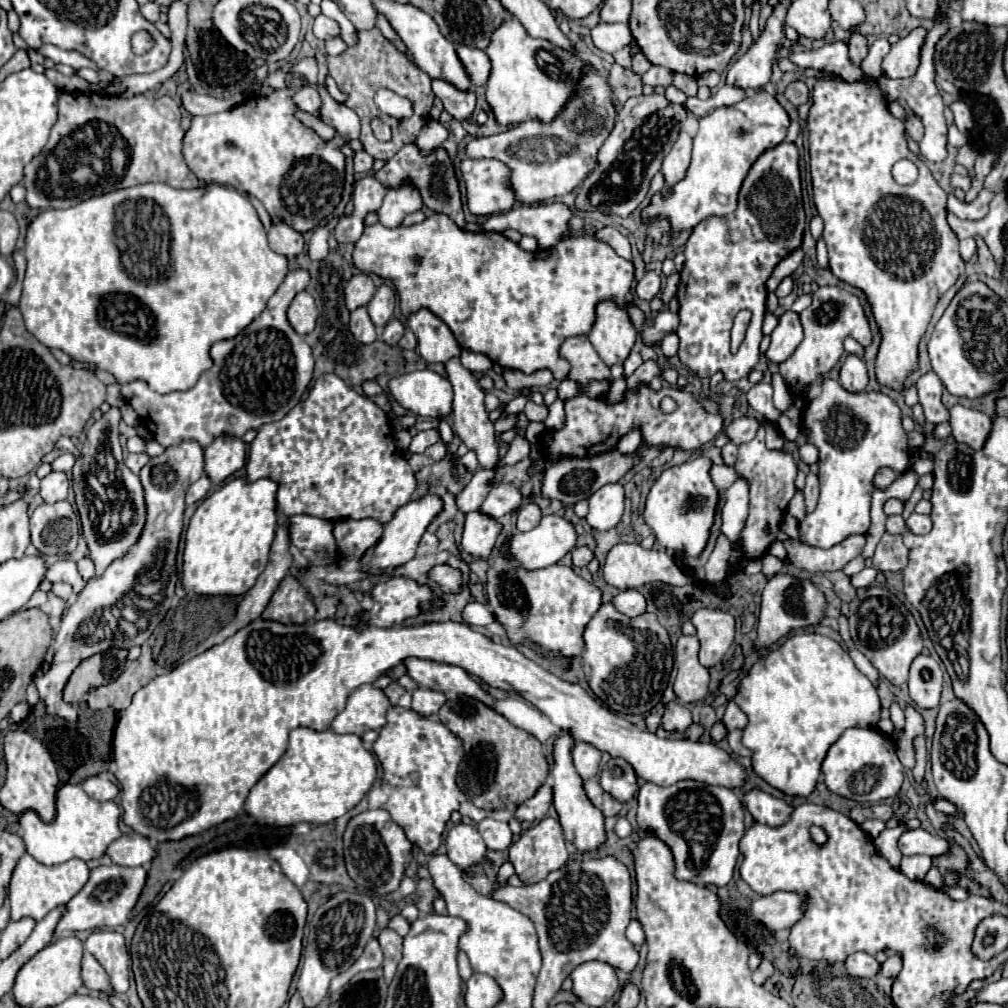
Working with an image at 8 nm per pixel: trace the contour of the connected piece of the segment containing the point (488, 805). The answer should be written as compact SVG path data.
M461 698L457 702L447 702L439 710L439 720L463 740L463 748L465 748L465 760L461 762L457 774L457 786L461 788L463 794L469 796L469 800L477 808L515 812L517 806L529 800L529 796L533 796L547 778L549 766L543 756L541 742L529 732L509 724L501 714L495 714L485 704L477 702L475 710L463 706L465 700L467 698Z

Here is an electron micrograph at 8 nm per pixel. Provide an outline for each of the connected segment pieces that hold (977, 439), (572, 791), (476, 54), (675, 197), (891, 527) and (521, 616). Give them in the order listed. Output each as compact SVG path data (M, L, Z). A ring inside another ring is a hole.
M953 406L949 412L951 412L949 424L953 428L953 438L957 442L971 446L973 450L981 450L985 446L985 440L989 438L993 420L983 412L967 410L963 406Z
M561 732L561 736L555 738L553 742L553 790L555 790L555 810L559 814L559 824L563 828L565 840L579 852L595 852L603 842L605 842L605 830L603 830L603 814L593 802L585 796L583 780L577 776L577 770L573 768L573 736L569 732Z
M457 46L457 56L471 80L473 86L485 86L491 72L491 62L483 50L469 48L469 46Z
M755 90L733 106L717 108L699 118L699 132L693 138L693 158L685 178L673 186L653 194L651 202L641 210L643 224L669 220L669 238L677 238L683 230L693 230L709 216L727 216L737 208L741 184L755 160L781 144L787 136L789 116L775 96Z
M889 516L885 528L887 528L889 534L899 534L899 536L903 536L905 530L907 530L907 528L905 528L905 520L903 520L903 516Z
M493 556L487 572L489 606L497 622L505 628L511 644L531 644L545 652L575 656L583 648L583 630L597 614L603 594L597 586L585 582L569 566L553 564L543 570L527 572L515 560Z

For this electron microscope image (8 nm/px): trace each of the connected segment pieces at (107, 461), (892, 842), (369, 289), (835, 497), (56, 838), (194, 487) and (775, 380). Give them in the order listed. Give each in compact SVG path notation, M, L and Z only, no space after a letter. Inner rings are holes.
M111 408L107 414L103 414L103 418L87 430L81 458L77 458L73 466L75 504L97 576L101 576L101 572L105 572L113 560L125 558L129 548L137 542L137 536L141 536L141 528L145 528L145 492L139 476L133 474L121 458L123 452L117 430L119 420L119 408ZM125 520L129 520L129 524L123 524Z
M917 818L905 820L903 824L899 824L899 826L895 826L895 828L885 828L885 830L873 840L877 852L891 864L891 868L899 870L899 866L897 866L897 862L899 862L899 854L897 854L897 838L899 838L905 830L917 829L919 824L921 824L921 822L919 822Z
M355 274L349 284L345 286L345 306L349 312L365 306L375 294L375 284L367 274Z
M831 378L823 380L821 388L821 396L811 400L803 412L805 426L811 430L809 442L819 448L821 496L817 508L799 522L799 534L805 544L831 548L851 534L867 534L871 494L875 492L873 476L881 468L907 472L911 450L901 426L901 408L891 396L881 391L849 394Z
M63 784L57 790L57 814L53 822L43 822L33 810L27 810L19 818L21 838L27 854L45 866L57 866L71 858L93 860L105 854L105 848L121 836L119 808L115 802L97 802L89 798L79 784Z
M203 474L195 484L191 484L189 486L189 490L187 490L187 506L191 506L191 504L195 504L195 502L199 502L199 500L203 500L205 496L207 496L207 492L209 492L209 488L211 488L211 482L209 482L209 478Z
M779 372L773 374L771 386L773 386L773 390L775 390L775 396L773 396L775 408L781 410L781 412L787 412L789 406L793 404L793 398L791 398L791 394L789 394L789 390L787 390L787 386L785 386L785 382L783 382L783 378L781 378Z

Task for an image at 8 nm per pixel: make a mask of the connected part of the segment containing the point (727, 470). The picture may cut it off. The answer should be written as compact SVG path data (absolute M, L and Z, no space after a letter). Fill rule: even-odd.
M723 464L723 466L711 466L709 476L711 476L713 484L717 484L717 490L719 490L719 492L723 492L723 490L737 478L735 470L733 470L731 466L725 466L725 464Z

